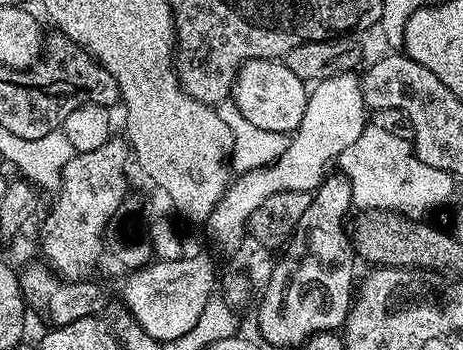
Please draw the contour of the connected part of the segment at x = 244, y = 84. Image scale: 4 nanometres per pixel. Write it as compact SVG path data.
M250 59L236 73L232 102L238 106L243 117L256 125L256 129L268 129L272 133L289 136L300 125L300 117L304 117L307 94L307 84L292 73L285 61Z

